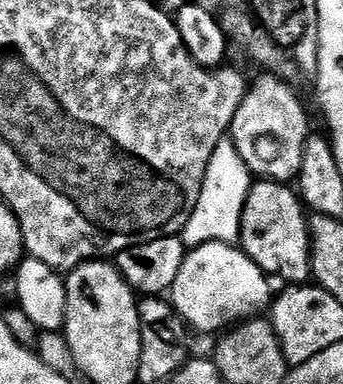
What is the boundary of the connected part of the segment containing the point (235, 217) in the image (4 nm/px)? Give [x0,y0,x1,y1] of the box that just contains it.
[179,140,254,248]

